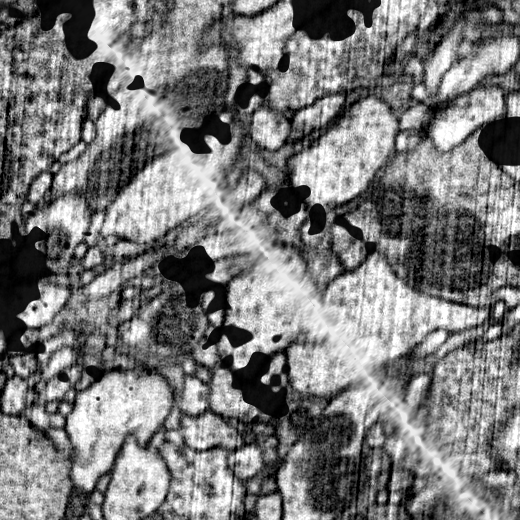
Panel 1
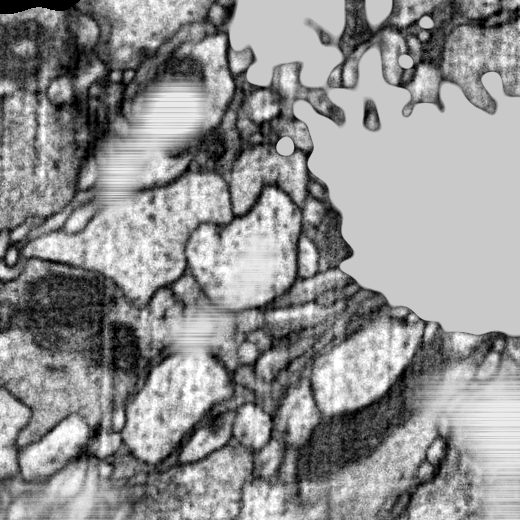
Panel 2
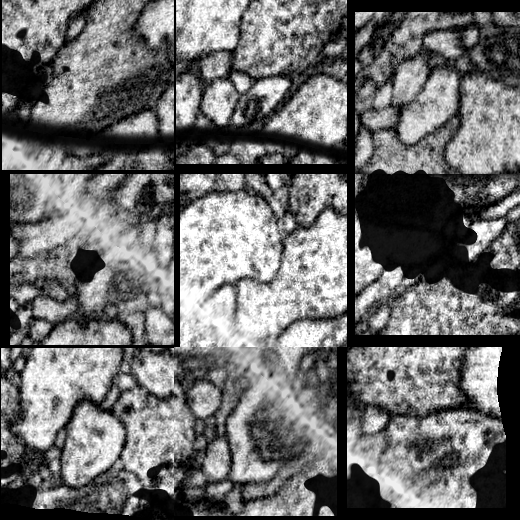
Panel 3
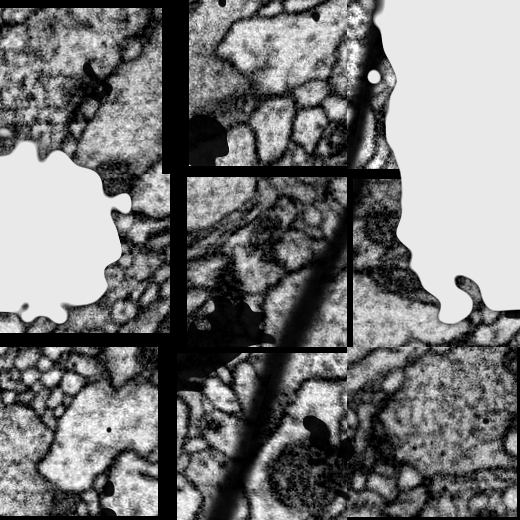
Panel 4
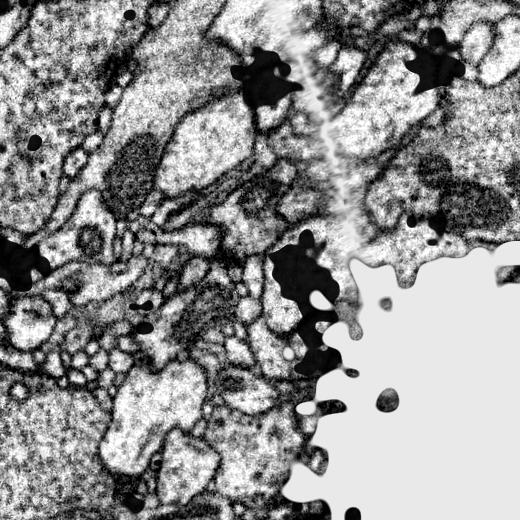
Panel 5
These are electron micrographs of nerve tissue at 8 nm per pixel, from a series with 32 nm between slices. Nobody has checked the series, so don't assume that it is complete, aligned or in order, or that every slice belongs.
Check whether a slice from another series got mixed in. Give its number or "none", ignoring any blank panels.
none

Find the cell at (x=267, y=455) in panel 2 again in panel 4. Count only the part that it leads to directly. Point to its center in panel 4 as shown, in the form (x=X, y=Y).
(x=313, y=95)

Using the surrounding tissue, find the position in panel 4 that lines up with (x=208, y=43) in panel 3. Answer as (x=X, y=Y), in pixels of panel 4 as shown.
(x=298, y=74)

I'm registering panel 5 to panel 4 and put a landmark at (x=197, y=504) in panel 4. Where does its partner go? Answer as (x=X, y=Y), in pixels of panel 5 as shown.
(x=216, y=462)

